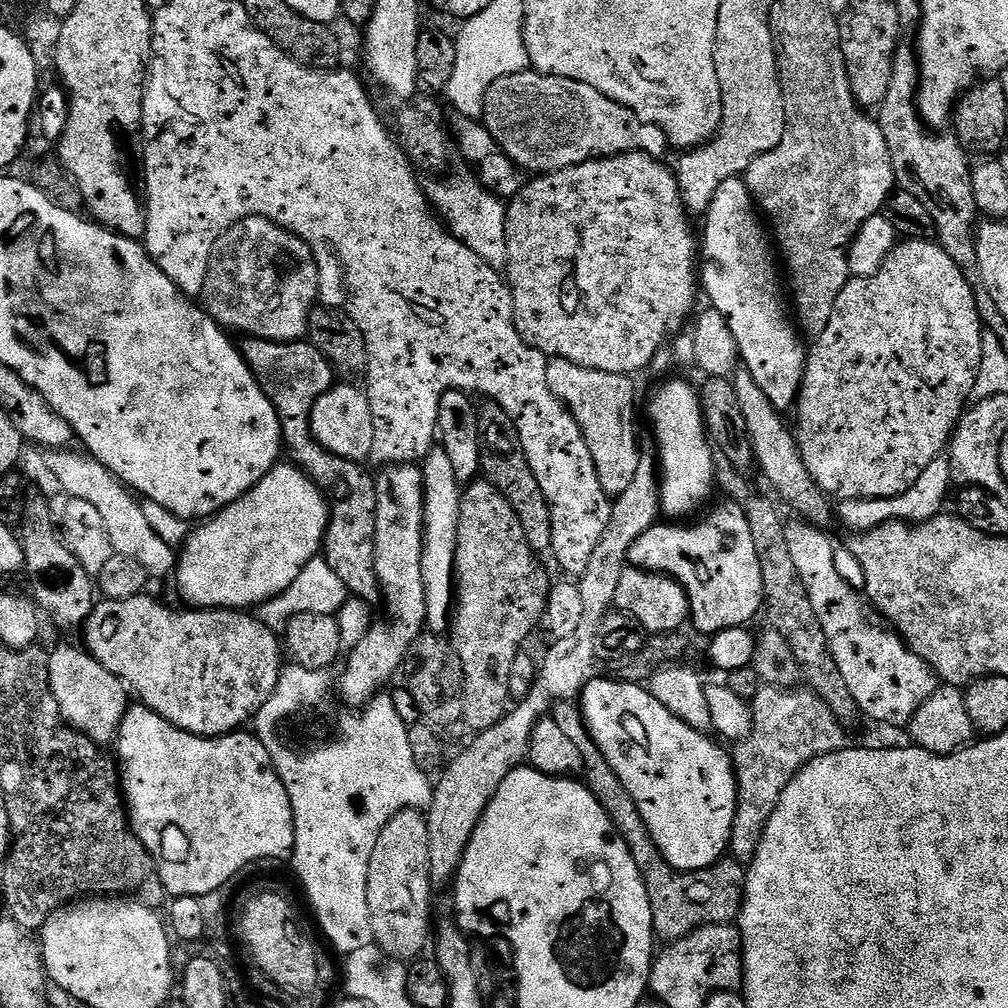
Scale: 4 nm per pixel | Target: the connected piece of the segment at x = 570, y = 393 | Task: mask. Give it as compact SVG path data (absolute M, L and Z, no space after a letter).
M557 356L549 359L546 366L546 382L553 394L568 407L574 422L578 422L601 481L632 480L634 470L638 470L641 453L641 449L636 448L636 388L632 385L633 377L606 374L606 370L590 370Z

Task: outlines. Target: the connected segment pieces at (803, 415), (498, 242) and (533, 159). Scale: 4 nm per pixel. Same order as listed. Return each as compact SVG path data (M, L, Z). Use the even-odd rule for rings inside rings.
M905 239L897 243L891 254L885 258L884 265L873 276L852 276L842 294L838 294L838 302L834 302L834 310L830 314L826 330L815 337L813 344L816 345L807 349L804 381L794 405L794 435L802 454L802 462L806 470L810 470L814 482L829 497L841 501L885 500L891 496L900 496L910 490L910 486L914 486L914 482L922 478L922 470L926 470L930 462L941 459L942 453L949 447L952 433L955 432L960 417L964 415L966 405L972 400L972 391L982 366L982 338L986 331L976 309L976 292L968 285L964 276L967 276L965 269L959 268L954 258L950 258L950 254L946 254L939 243L931 239Z
M471 174L452 176L449 180L440 179L444 178L433 179L436 181L426 188L428 203L432 205L437 217L443 221L452 235L458 237L466 246L470 246L470 250L474 250L474 254L481 256L491 268L507 269L508 255L504 241L505 201L498 196L493 196Z
M526 71L498 78L490 90L486 90L482 123L490 130L490 138L502 146L506 158L514 162L526 174L547 174L578 166L582 162L601 156L621 156L627 152L645 152L647 156L663 157L670 145L666 134L658 126L648 124L638 114L606 98L594 86L574 82L570 78L544 76L540 72Z

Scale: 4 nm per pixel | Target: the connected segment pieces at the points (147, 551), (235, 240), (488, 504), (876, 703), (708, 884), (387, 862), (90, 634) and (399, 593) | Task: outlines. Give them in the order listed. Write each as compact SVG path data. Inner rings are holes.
M52 450L47 453L48 472L56 479L61 493L74 498L83 498L90 506L102 514L102 522L106 522L106 530L110 534L112 551L117 556L134 558L147 570L149 577L173 575L178 564L177 549L170 547L150 526L146 514L142 514L141 501L129 489L125 488L113 476L106 466L102 466L93 456L72 452L73 450Z
M251 216L234 226L230 226L230 230L226 230L226 234L222 234L222 238L218 238L218 242L210 254L210 262L206 270L206 282L204 283L202 293L202 307L221 328L227 330L229 333L237 334L236 332L245 332L243 334L245 337L255 338L257 340L273 340L279 344L303 341L308 335L308 319L310 318L312 309L317 307L319 299L320 271L316 265L314 254L310 250L310 246L306 246L306 242L302 238L298 238L289 229L278 226L261 216Z
M477 478L467 485L460 494L460 513L458 514L458 538L456 539L456 578L454 581L454 592L456 595L456 607L454 610L454 623L450 628L450 639L454 650L462 660L463 678L464 678L464 696L463 696L463 725L468 726L473 733L484 732L490 726L494 726L498 721L504 719L507 715L508 707L511 701L509 694L510 686L510 666L514 658L521 655L520 646L533 634L534 630L543 623L545 610L548 607L548 596L551 592L548 576L544 573L544 568L539 564L537 553L532 551L526 542L526 534L514 514L514 506L501 492L491 484L490 481Z
M807 573L806 583L808 596L818 614L818 622L822 622L822 630L826 634L828 653L834 658L834 662L838 662L838 670L842 670L842 678L850 694L854 694L854 700L858 702L861 713L865 717L869 716L870 719L877 720L880 724L907 726L912 720L912 715L930 698L930 694L936 692L938 687L936 673L921 656L909 650L907 644L896 635L895 631L889 630L883 623L875 624L868 617L862 596L860 601L859 594L838 573Z
M561 702L552 709L550 718L558 722L560 729L567 734L570 742L582 754L583 783L594 794L594 798L604 807L616 833L623 838L630 850L630 858L634 858L634 866L638 866L638 874L642 874L642 882L646 886L646 894L650 898L652 911L652 931L664 942L680 940L689 936L692 931L711 924L730 924L739 917L740 908L744 904L745 865L738 860L721 858L717 864L703 868L697 872L678 872L671 868L666 858L652 841L650 830L626 786L614 774L610 762L598 750L590 730L584 724L584 713L575 703ZM576 707L576 708L575 708Z
M420 810L399 812L378 834L378 846L370 854L370 874L366 882L366 902L370 902L372 919L372 939L381 948L385 957L393 961L411 962L421 955L424 947L429 947L434 932L432 924L432 875L430 874L430 834L425 813Z
M151 594L135 596L134 598L122 598L121 600L105 600L101 599L97 603L96 608L88 619L82 625L82 633L84 632L83 647L94 657L99 664L106 666L106 670L110 670L119 679L128 685L133 693L140 695L139 703L143 707L149 708L150 711L156 712L166 722L170 722L175 728L181 728L183 732L189 732L195 736L227 736L229 732L235 732L243 729L244 724L251 721L258 714L258 710L262 710L262 706L274 694L274 690L278 686L278 678L286 667L285 649L282 647L280 640L273 629L268 628L258 618L252 620L247 611L229 610L227 608L213 608L211 610L183 610L184 612L175 612L172 608L167 608L164 604L159 604Z
M394 464L383 469L381 476L375 477L376 482L376 545L374 546L374 554L376 555L376 577L380 579L382 589L382 604L388 607L388 621L385 624L373 623L368 631L355 643L352 653L348 656L348 665L344 668L344 673L340 676L340 696L349 705L349 709L356 710L368 703L369 700L381 691L387 688L388 683L392 680L392 675L396 671L405 667L408 659L408 651L412 649L412 644L425 631L428 619L426 618L426 586L422 582L422 546L424 545L424 473L416 464Z

